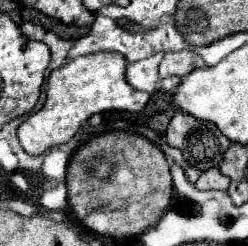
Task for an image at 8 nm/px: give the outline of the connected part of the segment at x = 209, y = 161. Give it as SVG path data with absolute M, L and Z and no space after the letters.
M177 112L167 126L167 142L183 152L187 162L199 170L219 166L231 144L215 124L199 120L187 112Z

